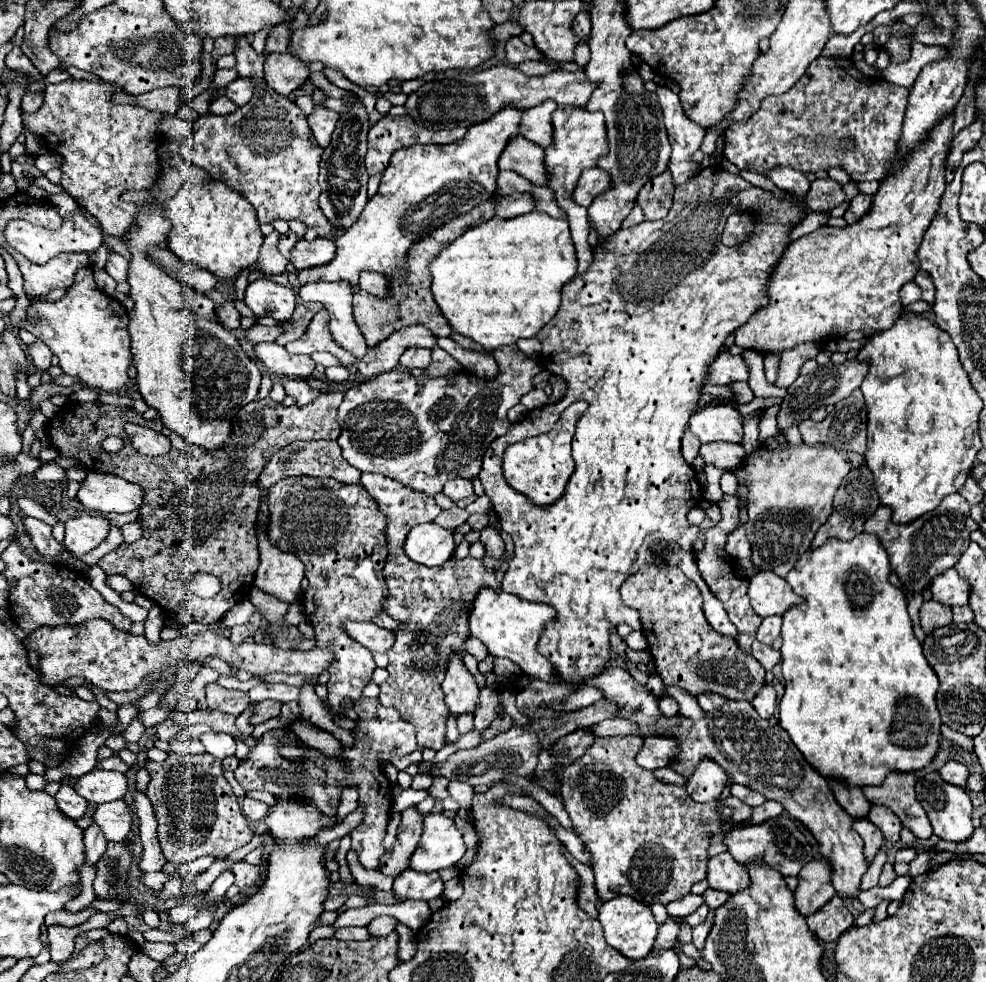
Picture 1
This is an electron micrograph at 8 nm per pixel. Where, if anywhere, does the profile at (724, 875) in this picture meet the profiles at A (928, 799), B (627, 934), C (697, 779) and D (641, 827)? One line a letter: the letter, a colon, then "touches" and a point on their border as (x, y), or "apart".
A: apart
B: apart
C: apart
D: touches (706, 867)

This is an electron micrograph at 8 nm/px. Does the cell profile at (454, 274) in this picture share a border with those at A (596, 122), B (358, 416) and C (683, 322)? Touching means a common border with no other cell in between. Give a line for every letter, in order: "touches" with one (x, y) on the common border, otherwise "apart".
A: touches (573, 245)
B: touches (503, 346)
C: touches (559, 304)

